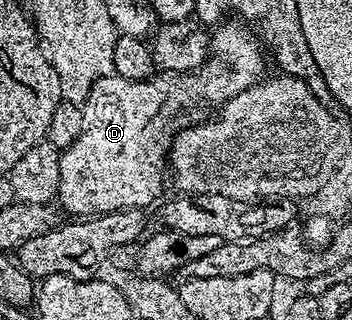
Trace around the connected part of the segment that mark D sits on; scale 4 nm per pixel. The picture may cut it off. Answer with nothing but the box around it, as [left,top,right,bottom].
[57,24,267,219]

